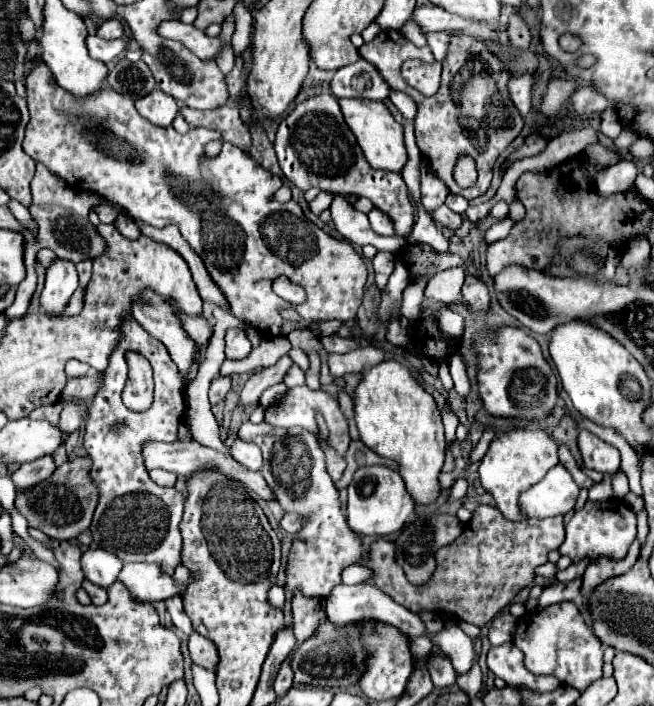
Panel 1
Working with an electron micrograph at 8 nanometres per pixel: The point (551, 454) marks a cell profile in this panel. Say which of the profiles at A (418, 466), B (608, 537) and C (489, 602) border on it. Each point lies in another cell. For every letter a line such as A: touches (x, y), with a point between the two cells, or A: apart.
A: apart
B: apart
C: touches (507, 517)

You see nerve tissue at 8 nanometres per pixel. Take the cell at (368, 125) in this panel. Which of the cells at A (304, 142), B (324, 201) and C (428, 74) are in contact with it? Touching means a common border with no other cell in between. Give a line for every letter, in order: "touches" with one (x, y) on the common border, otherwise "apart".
A: touches (359, 145)
B: apart
C: apart

